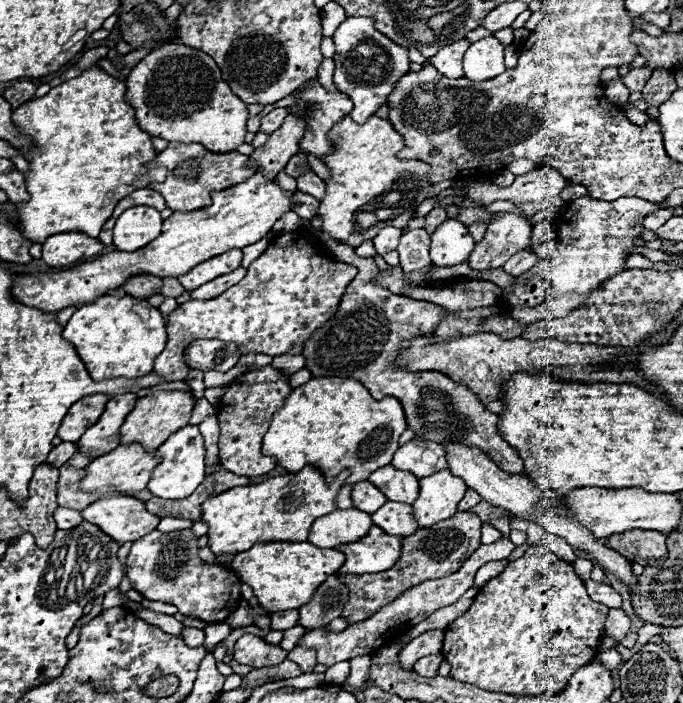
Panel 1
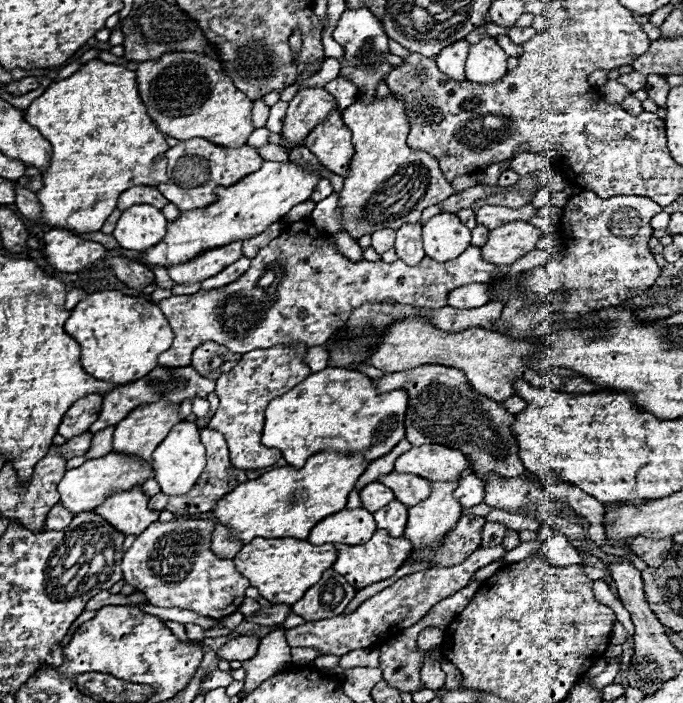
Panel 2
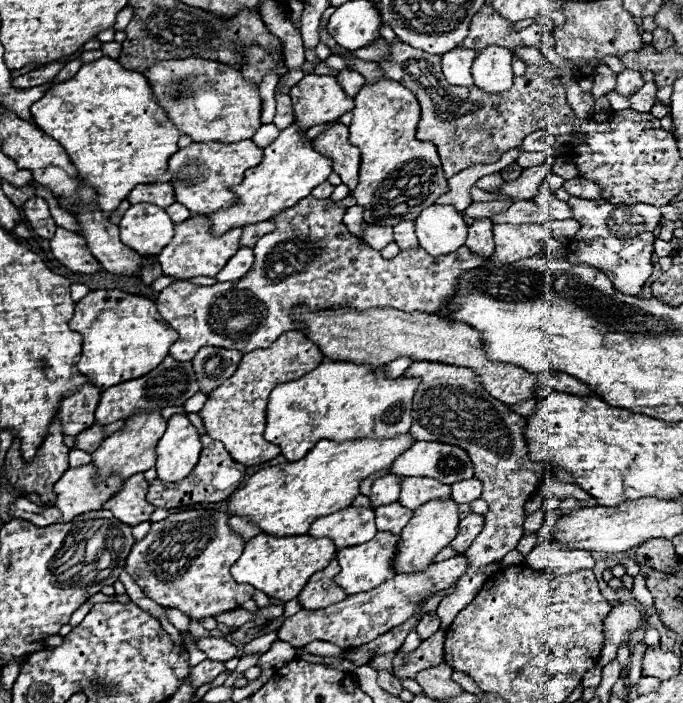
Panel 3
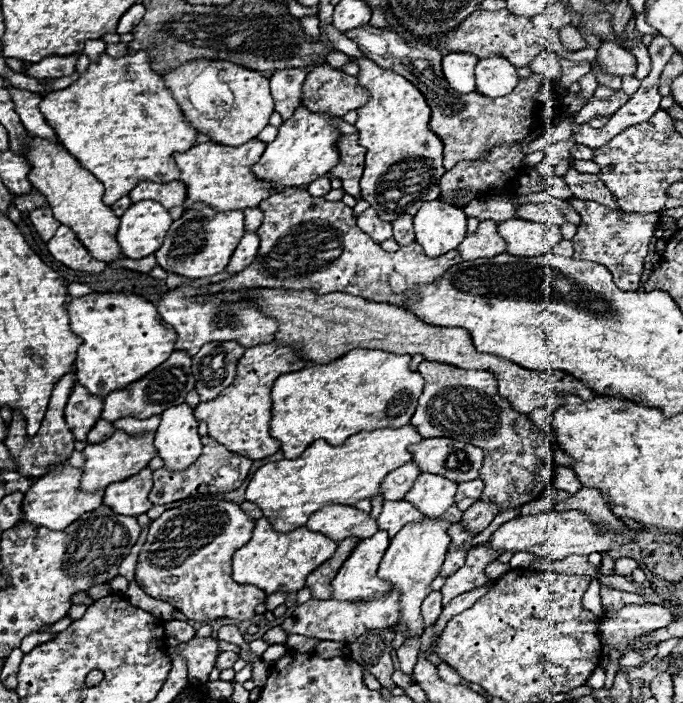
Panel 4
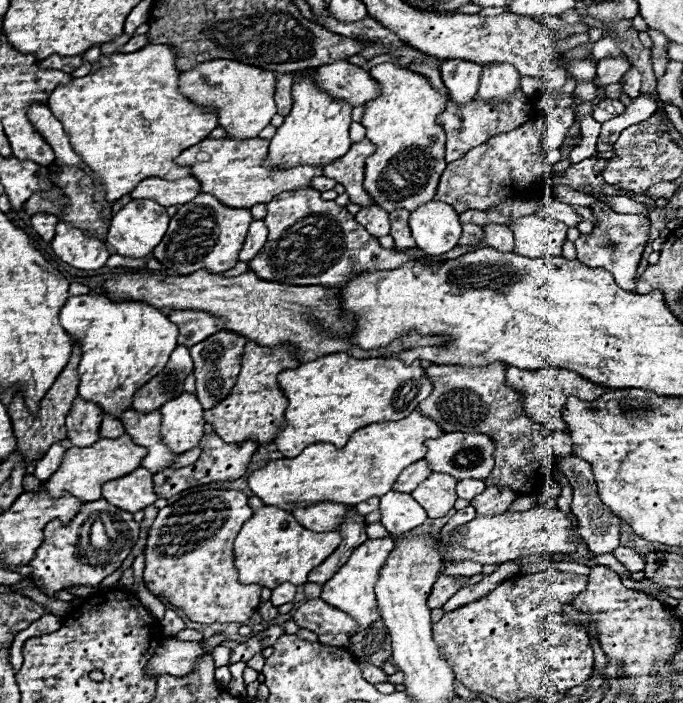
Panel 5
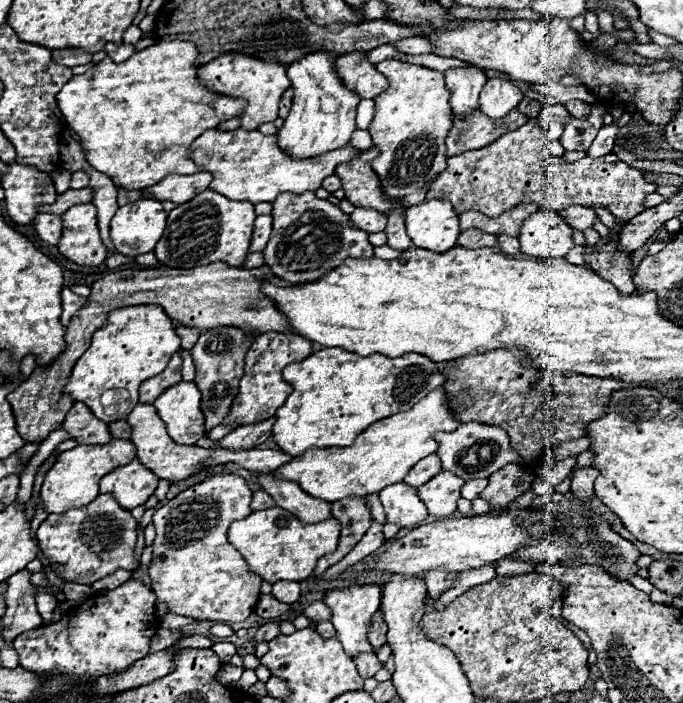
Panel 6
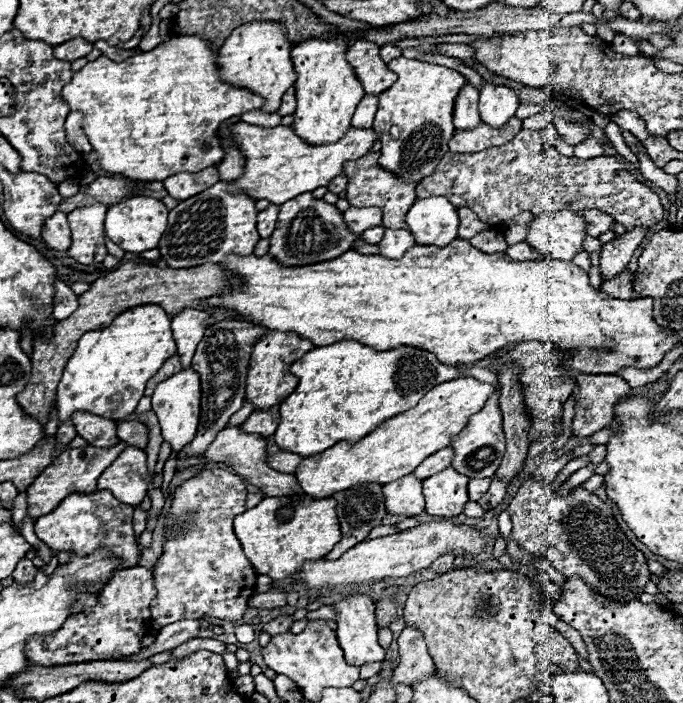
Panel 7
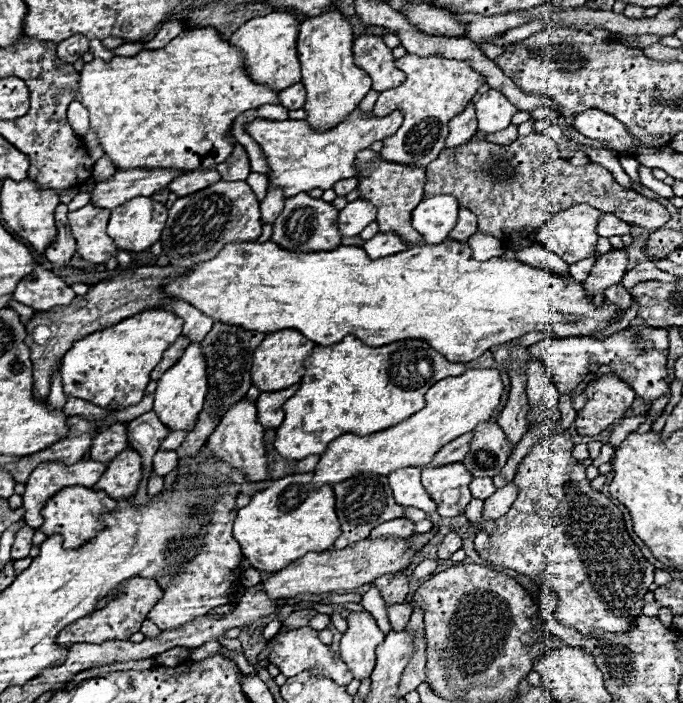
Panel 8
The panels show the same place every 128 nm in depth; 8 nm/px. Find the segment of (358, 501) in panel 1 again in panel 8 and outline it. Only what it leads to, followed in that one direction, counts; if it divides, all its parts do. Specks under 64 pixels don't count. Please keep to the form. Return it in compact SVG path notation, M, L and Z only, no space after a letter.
M468 432L468 434L460 436L460 438L456 438L456 440L450 442L448 446L444 446L444 448L432 458L432 462L430 462L428 466L434 468L434 466L442 466L442 464L462 462L464 456L466 456L468 450L470 450L470 440L472 440L472 432Z

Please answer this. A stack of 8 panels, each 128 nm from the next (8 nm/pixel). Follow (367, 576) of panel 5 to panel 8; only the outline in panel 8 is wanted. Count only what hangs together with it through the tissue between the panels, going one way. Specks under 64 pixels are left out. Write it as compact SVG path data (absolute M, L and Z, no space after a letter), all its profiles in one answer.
M350 612L348 628L340 640L340 656L354 678L370 678L376 664L376 648L384 642L384 634L376 626L376 620L370 612Z

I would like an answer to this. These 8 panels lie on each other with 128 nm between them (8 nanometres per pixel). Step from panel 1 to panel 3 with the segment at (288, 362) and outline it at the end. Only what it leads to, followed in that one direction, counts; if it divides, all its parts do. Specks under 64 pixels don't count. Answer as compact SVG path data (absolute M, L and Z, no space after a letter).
M399 358L390 362L385 368L386 375L391 378L398 378L406 372L406 370L411 366L413 363L410 358Z

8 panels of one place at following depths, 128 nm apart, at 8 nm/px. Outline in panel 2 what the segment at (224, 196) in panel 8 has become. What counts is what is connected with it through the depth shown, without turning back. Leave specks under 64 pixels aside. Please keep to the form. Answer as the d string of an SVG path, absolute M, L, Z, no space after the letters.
M232 242L228 246L208 250L190 262L172 266L168 268L168 274L176 284L204 282L208 276L216 276L216 272L222 272L228 264L234 264L240 256L242 256L242 242Z

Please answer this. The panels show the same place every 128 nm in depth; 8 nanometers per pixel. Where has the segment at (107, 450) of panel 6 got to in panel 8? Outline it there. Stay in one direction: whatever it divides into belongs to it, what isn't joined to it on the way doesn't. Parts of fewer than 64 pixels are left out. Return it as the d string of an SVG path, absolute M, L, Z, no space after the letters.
M78 460L72 466L64 466L60 462L48 462L40 464L26 482L26 494L24 494L24 520L30 528L40 528L44 522L40 516L40 510L44 508L46 500L52 498L56 492L68 486L86 486L92 488L96 480L100 480L104 468L108 462L96 462L96 460Z

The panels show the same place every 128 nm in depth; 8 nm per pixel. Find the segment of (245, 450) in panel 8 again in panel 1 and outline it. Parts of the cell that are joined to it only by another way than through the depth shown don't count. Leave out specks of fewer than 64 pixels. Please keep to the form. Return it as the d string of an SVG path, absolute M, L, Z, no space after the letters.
M356 508L336 510L330 512L328 516L316 518L316 522L310 528L308 542L318 548L334 548L338 544L356 542L364 538L370 526L372 526L372 518L362 510Z

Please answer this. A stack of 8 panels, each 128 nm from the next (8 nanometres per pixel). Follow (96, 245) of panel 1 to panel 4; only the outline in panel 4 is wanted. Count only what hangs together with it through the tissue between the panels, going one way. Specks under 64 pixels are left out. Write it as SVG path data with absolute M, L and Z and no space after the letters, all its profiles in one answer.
M60 226L56 234L48 240L48 250L50 254L66 264L72 270L82 270L82 272L102 272L106 268L104 262L94 260L88 250L82 246L82 242L76 238L76 234L68 226Z

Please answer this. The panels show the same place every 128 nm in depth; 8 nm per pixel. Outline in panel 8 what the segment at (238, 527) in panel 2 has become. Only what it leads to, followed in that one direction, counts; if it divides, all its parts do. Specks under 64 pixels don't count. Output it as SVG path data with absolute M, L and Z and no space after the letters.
M470 368L460 376L440 380L426 392L426 406L408 420L402 420L402 424L394 424L392 428L368 436L342 434L338 440L330 442L328 450L324 450L320 456L320 464L314 468L314 488L322 488L324 484L334 486L356 476L358 472L376 472L388 476L400 468L428 466L432 456L442 446L474 430L480 422L486 422L494 414L496 406L500 404L502 390L504 384L498 370Z

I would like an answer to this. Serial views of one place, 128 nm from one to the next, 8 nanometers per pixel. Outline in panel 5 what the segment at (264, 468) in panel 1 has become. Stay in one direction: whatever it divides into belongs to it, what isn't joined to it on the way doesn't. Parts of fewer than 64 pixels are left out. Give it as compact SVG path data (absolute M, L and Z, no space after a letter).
M248 342L244 348L242 372L236 386L226 400L220 400L220 404L204 410L204 420L224 442L240 444L244 440L252 440L258 446L268 446L276 440L276 432L280 432L280 428L284 426L284 408L288 406L288 400L284 398L276 376L282 370L292 370L298 366L300 362L290 354L290 348L286 346L268 348L256 342Z

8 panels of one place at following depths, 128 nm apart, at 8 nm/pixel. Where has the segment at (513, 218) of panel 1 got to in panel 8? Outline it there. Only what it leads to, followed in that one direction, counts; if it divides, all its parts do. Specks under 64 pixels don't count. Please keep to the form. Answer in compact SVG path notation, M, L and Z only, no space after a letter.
M578 204L552 216L538 230L538 244L558 254L566 264L574 264L596 254L596 224L602 212L588 204Z

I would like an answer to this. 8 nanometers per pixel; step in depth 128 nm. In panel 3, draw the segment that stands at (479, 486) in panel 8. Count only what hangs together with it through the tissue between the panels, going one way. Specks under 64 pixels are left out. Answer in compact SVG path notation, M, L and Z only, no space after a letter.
M476 478L456 482L450 488L452 488L452 500L458 504L470 504L470 502L482 498L482 482Z

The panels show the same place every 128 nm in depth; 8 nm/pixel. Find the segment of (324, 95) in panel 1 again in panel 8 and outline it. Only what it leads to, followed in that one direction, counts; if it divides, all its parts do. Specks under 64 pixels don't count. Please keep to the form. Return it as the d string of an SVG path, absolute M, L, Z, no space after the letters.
M364 150L364 152L356 154L356 168L360 168L360 176L358 176L360 196L358 198L362 198L362 200L366 200L378 208L376 222L380 226L380 232L392 230L392 232L400 234L400 238L406 240L408 244L424 242L422 236L412 228L410 216L412 216L412 210L416 208L416 204L422 202L422 194L424 194L422 188L426 182L426 170L404 166L404 164L384 162L372 150Z

